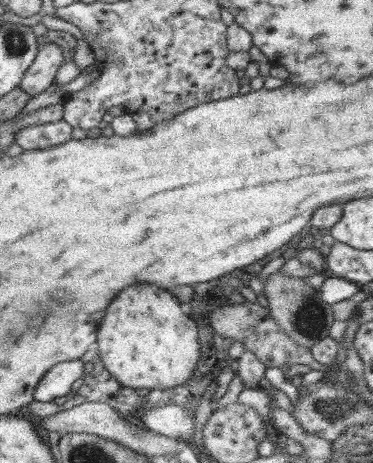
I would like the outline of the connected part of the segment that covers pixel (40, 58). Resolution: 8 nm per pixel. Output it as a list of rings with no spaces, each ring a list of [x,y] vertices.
[[[55,43],[40,44],[33,64],[25,71],[20,88],[31,97],[54,84],[59,67],[64,63],[63,51]]]

